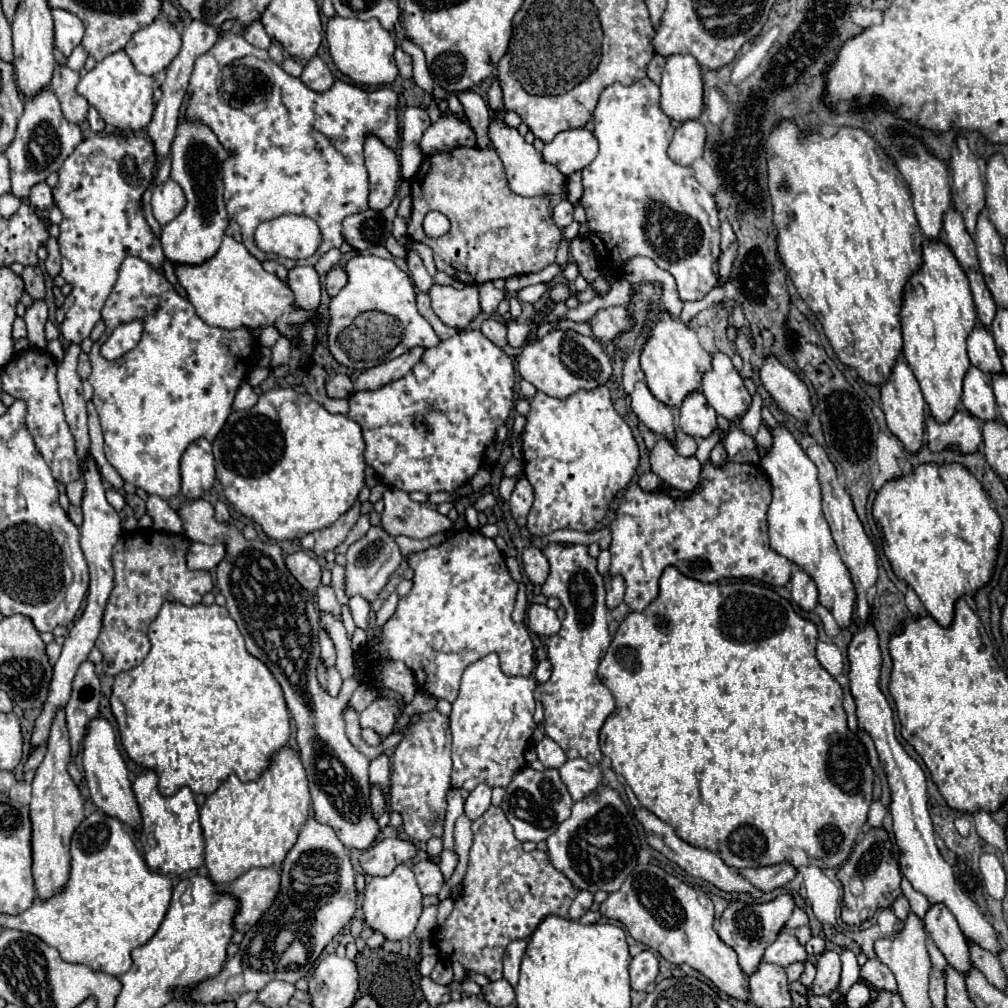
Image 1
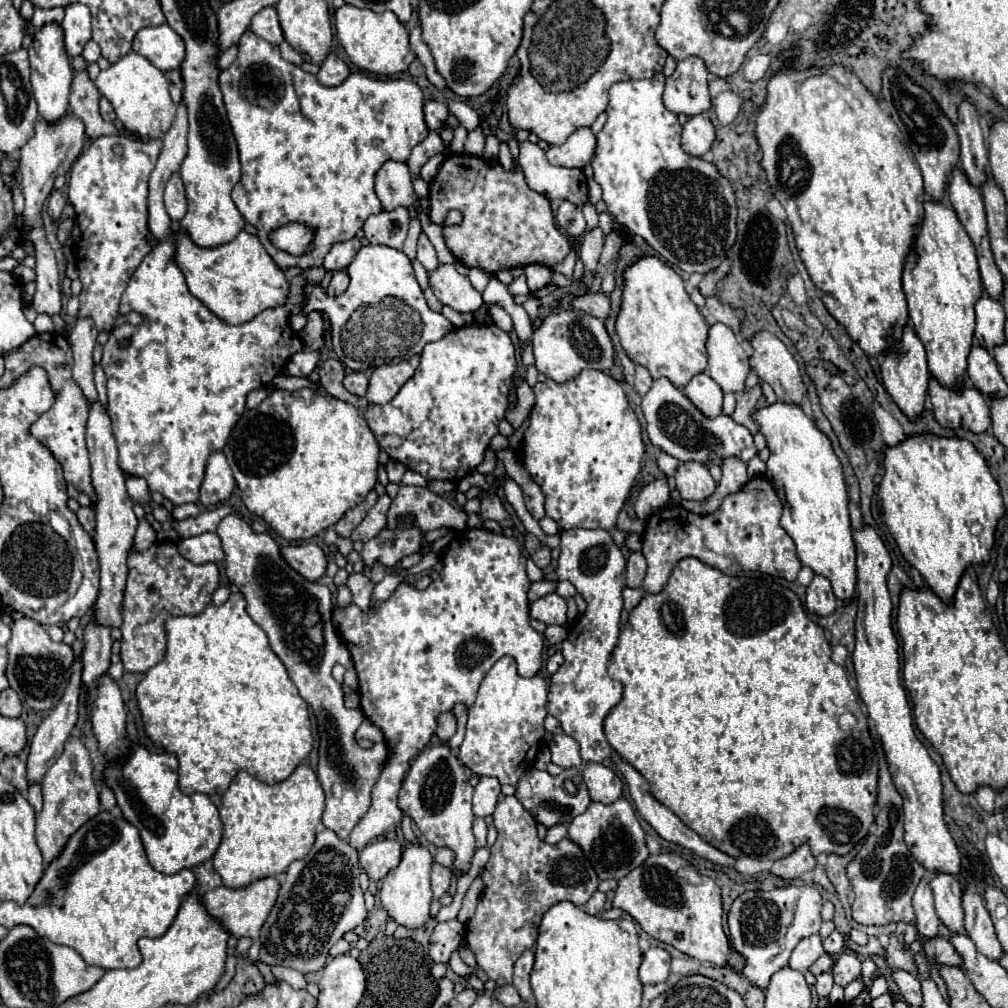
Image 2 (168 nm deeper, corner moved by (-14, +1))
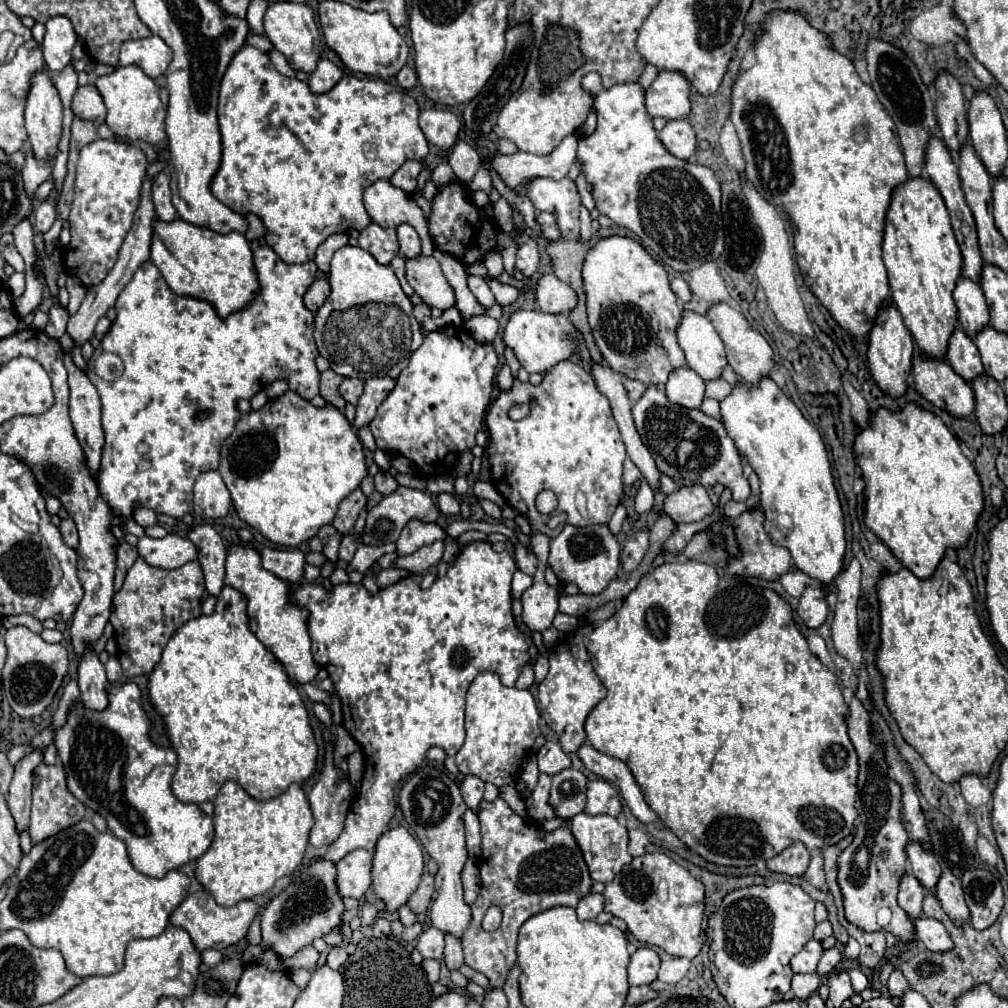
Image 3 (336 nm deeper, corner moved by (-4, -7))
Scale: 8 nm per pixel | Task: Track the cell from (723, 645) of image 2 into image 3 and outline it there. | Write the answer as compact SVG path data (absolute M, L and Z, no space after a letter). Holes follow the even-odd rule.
M688 559L684 563L666 561L650 569L640 579L636 589L624 597L622 607L616 609L610 619L600 621L594 631L584 637L584 645L592 657L594 671L608 691L606 697L586 717L584 729L588 743L600 753L628 763L650 809L682 843L686 843L702 859L724 867L748 867L756 865L760 859L778 855L794 841L802 841L808 851L812 851L826 849L852 833L854 819L858 817L854 809L858 757L848 739L844 723L848 705L844 703L836 675L826 665L822 665L816 655L812 655L804 635L794 627L790 605L778 593L760 585L752 585L746 579L720 577L716 567L696 559Z

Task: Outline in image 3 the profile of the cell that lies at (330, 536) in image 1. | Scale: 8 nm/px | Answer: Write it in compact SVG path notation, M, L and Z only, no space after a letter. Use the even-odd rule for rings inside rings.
M354 489L338 507L338 513L332 521L332 525L342 533L342 535L348 535L352 533L354 529L354 523L360 515L360 511L364 509L366 505L366 495L362 493L362 489Z

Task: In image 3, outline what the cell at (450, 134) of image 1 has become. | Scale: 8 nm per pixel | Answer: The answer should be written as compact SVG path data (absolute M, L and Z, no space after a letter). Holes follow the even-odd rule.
M406 161L392 177L390 183L406 193L412 193L416 187L416 177L422 171L422 163L420 161Z

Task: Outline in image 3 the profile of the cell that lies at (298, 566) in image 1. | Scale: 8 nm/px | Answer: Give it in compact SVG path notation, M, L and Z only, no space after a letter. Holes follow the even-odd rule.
M262 547L260 559L262 559L264 569L268 569L270 573L274 573L276 577L280 577L284 581L298 583L304 575L306 561L304 561L304 553L298 549L280 551L280 549L272 549L272 547Z

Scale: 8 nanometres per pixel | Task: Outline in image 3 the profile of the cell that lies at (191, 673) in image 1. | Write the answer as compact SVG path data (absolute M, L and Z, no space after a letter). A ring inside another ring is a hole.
M224 585L222 593L218 595L218 607L214 609L212 615L200 615L188 623L184 623L168 641L168 645L162 651L162 659L160 663L154 667L152 675L150 675L150 699L154 703L154 707L158 709L158 713L162 713L164 721L166 721L166 729L168 729L168 737L172 741L174 751L178 753L178 771L174 775L172 781L172 791L174 795L182 801L182 803L204 803L204 801L214 801L216 793L220 791L220 787L224 785L224 781L232 779L236 783L242 785L242 789L258 799L258 801L266 801L266 799L274 799L278 795L282 795L288 785L292 783L304 783L314 771L316 771L316 759L318 759L318 745L314 739L314 731L310 727L310 717L308 711L304 707L304 701L296 689L296 683L290 681L290 677L286 675L284 667L276 661L276 657L260 643L260 639L250 631L248 625L248 613L246 613L246 599L240 591L236 591L234 587Z

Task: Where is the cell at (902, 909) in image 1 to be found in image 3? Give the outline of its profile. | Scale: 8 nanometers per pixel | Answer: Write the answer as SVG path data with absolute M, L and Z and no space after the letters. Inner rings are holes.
M894 969L894 971L892 971L892 975L890 975L890 979L888 979L888 993L890 993L892 997L902 999L904 991L908 991L908 989L910 989L910 987L908 987L906 977L904 977L898 969Z

